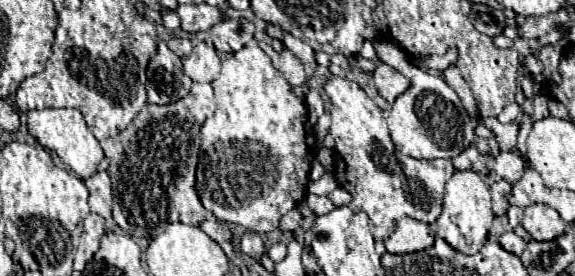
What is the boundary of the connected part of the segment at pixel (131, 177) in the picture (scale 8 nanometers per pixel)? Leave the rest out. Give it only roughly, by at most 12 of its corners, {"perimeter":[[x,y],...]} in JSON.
{"perimeter":[[192,95],[146,105],[100,145],[132,237],[200,225]]}

